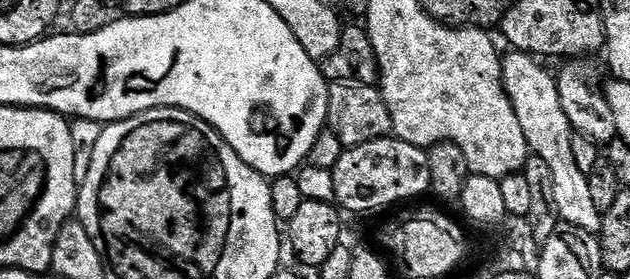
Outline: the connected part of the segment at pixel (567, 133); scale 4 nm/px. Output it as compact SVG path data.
M511 51L502 58L503 86L513 103L513 111L517 111L517 123L521 123L521 131L525 131L528 150L549 163L553 171L554 198L557 199L558 210L562 220L568 225L576 225L585 231L598 234L603 225L603 215L592 202L592 195L587 182L588 174L577 167L573 160L573 130L558 95L558 83L550 71L529 53Z

